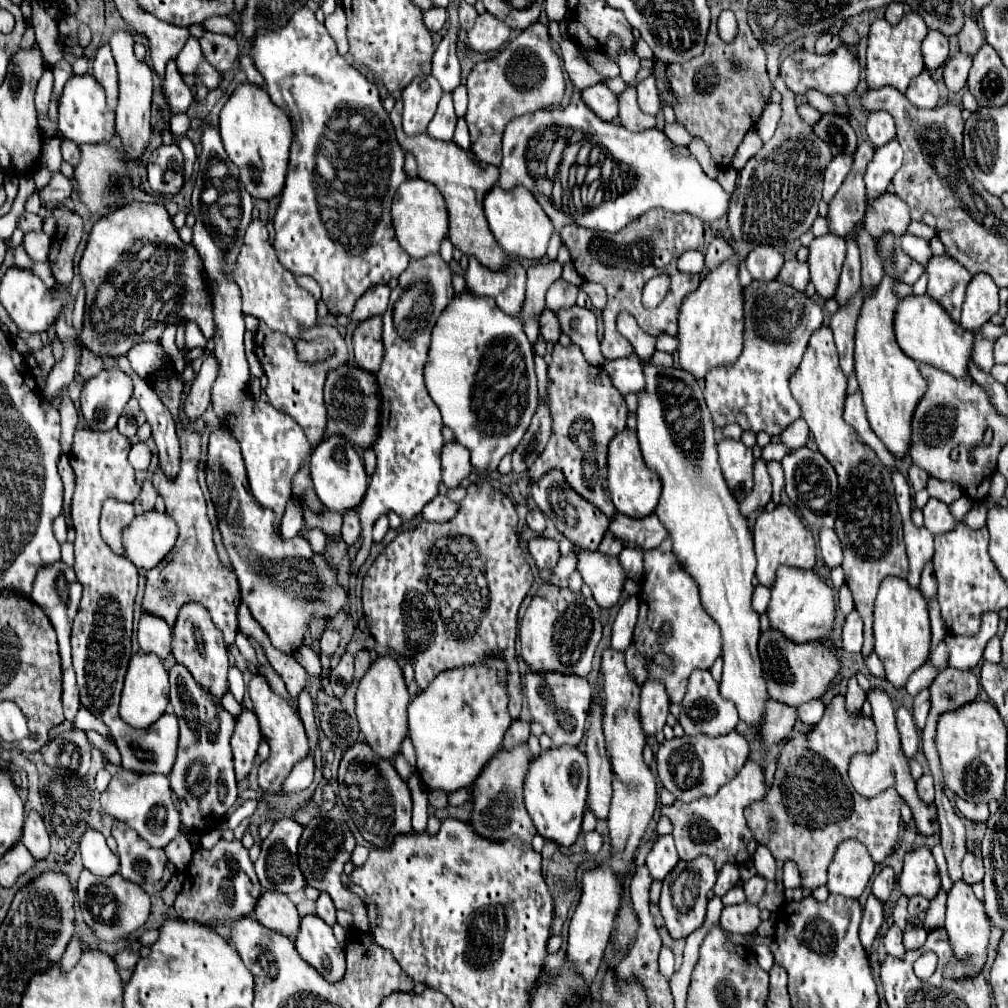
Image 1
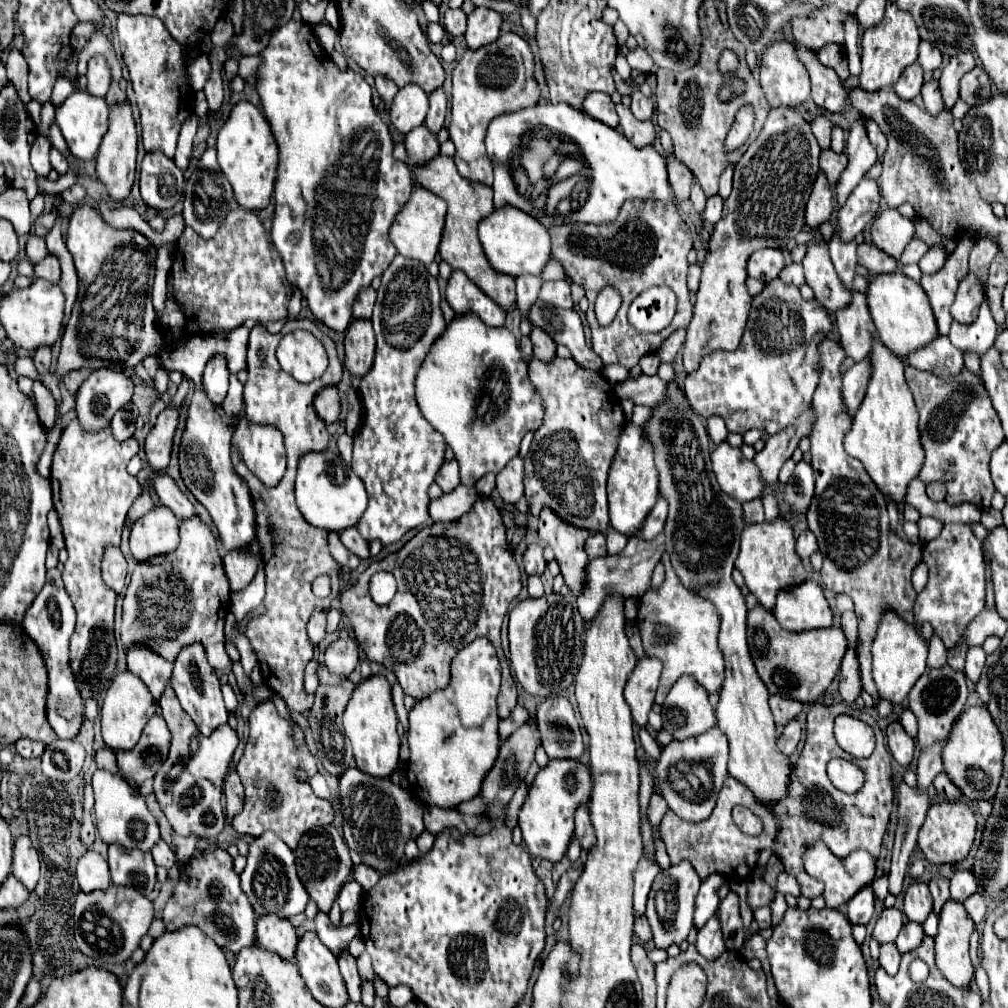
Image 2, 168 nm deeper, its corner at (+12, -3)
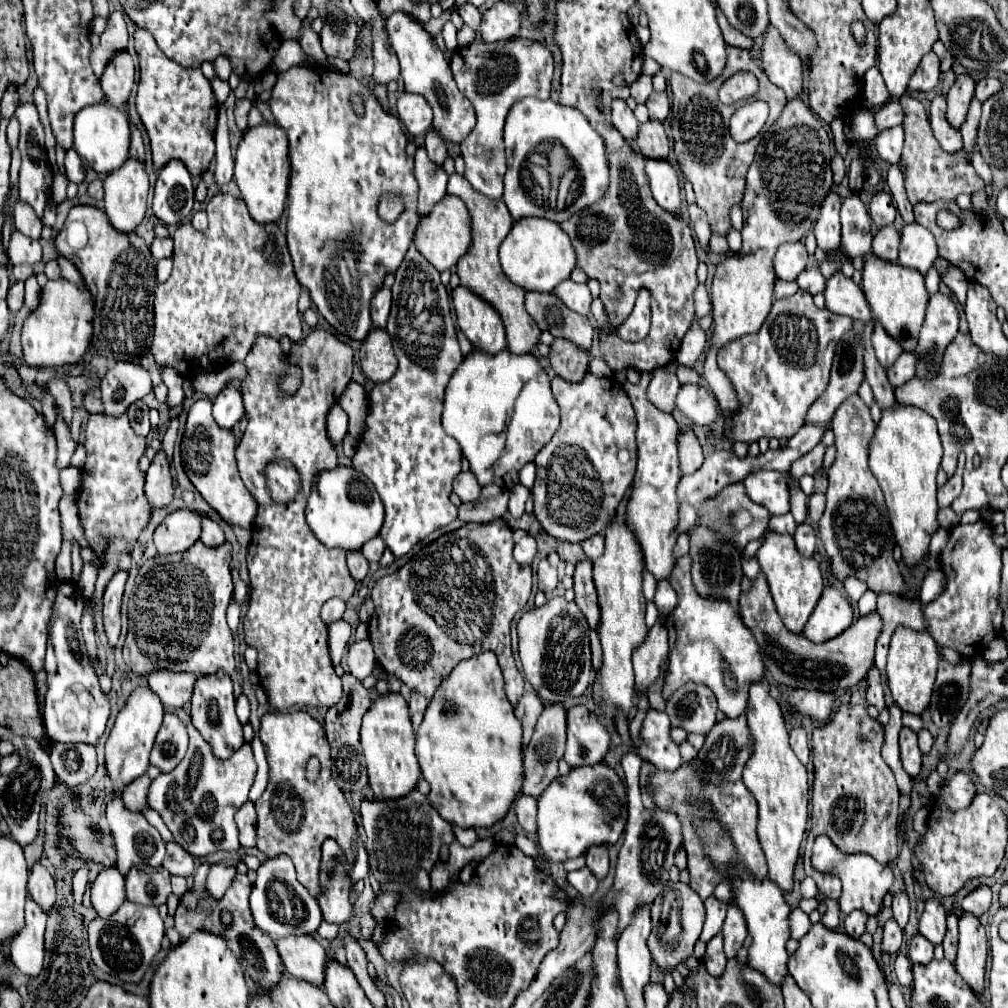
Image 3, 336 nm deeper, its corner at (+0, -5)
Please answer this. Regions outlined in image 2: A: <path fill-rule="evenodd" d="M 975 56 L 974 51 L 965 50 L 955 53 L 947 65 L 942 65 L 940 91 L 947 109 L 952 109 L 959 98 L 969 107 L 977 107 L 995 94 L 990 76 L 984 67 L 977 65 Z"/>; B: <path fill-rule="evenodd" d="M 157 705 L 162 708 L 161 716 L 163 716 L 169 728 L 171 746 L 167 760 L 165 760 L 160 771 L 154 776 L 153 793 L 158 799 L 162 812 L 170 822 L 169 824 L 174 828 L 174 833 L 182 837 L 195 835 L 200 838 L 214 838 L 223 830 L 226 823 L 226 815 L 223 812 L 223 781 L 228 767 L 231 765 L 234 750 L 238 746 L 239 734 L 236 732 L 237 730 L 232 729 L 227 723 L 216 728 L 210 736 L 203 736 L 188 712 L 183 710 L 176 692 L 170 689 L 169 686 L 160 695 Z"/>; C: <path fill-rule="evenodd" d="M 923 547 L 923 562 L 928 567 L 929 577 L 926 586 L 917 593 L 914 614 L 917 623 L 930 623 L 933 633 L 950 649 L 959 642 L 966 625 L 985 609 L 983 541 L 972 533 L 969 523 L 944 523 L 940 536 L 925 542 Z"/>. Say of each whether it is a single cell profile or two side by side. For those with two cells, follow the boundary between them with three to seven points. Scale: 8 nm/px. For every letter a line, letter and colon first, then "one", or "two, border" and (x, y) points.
A: two, border (976, 65), (959, 80), (959, 97)
B: one
C: one

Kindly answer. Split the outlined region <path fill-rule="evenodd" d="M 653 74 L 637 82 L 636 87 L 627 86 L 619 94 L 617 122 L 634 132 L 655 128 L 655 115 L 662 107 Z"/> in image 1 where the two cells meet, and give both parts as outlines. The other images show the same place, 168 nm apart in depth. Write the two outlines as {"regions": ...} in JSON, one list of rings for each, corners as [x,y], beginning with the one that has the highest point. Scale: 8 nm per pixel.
{"regions":[[[[653,74],[649,77],[637,82],[637,100],[638,106],[643,113],[655,116],[662,107],[661,99],[659,98],[658,89],[656,87],[656,78]]],[[[627,86],[619,94],[619,114],[616,121],[634,132],[655,128],[655,116],[643,113],[638,106],[636,87]]]]}

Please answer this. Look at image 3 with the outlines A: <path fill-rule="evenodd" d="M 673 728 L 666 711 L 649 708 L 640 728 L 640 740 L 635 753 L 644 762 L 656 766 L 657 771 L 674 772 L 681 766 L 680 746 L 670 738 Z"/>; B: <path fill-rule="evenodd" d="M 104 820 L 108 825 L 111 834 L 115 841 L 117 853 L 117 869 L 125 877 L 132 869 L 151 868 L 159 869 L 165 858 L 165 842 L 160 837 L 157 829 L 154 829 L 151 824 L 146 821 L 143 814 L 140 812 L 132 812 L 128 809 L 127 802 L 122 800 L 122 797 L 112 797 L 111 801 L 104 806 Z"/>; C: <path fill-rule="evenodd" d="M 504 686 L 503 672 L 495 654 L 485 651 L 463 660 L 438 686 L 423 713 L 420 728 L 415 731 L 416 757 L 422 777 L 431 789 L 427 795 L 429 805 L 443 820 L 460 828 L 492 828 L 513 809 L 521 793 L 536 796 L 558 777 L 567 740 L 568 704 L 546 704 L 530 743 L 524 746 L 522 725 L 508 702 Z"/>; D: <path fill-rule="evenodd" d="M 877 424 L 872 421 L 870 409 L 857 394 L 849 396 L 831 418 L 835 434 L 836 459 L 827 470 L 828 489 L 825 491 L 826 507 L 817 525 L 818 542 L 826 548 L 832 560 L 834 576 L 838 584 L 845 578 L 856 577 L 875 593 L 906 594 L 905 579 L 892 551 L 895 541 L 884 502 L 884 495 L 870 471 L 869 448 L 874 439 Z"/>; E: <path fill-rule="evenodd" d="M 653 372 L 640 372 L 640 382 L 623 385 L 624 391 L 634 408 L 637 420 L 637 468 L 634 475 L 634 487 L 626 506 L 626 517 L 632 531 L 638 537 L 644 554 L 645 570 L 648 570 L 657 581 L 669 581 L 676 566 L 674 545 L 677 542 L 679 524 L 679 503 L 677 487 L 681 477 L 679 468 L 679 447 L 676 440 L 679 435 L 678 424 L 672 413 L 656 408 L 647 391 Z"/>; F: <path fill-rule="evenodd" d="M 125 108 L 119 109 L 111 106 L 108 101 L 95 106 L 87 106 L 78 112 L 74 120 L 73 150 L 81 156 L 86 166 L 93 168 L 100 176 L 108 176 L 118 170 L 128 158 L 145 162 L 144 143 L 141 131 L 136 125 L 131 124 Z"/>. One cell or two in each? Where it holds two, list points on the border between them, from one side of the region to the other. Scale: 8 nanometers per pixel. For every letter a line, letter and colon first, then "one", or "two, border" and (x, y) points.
A: one
B: one
C: two, border (524, 746), (522, 749), (522, 763), (524, 766), (521, 785), (522, 792)
D: one
E: one
F: two, border (132, 124), (130, 126), (129, 157)

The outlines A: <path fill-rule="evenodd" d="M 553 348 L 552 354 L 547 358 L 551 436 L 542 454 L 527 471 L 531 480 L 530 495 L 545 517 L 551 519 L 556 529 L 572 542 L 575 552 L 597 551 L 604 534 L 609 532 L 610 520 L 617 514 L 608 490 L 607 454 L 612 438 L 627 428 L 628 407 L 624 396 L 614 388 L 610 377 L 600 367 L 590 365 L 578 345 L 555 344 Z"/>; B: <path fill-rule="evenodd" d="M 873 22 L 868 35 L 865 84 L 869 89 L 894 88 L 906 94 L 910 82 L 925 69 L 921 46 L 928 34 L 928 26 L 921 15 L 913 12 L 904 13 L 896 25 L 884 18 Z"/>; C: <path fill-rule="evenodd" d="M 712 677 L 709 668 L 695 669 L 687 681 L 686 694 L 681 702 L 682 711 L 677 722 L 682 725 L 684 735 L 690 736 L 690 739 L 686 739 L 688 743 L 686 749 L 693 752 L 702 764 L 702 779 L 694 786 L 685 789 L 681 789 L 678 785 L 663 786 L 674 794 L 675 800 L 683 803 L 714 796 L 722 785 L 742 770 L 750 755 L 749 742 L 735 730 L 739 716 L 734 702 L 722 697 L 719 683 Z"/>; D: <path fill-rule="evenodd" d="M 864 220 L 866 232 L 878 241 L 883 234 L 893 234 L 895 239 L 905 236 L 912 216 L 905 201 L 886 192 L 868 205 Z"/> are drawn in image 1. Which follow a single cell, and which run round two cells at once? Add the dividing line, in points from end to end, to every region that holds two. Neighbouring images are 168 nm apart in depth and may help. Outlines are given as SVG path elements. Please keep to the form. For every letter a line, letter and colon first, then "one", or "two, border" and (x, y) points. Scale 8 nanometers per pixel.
A: two, border (531, 482), (552, 469), (557, 469), (579, 496), (591, 502), (611, 519)
B: one
C: two, border (735, 730), (717, 736), (709, 736), (707, 734), (690, 736)
D: one

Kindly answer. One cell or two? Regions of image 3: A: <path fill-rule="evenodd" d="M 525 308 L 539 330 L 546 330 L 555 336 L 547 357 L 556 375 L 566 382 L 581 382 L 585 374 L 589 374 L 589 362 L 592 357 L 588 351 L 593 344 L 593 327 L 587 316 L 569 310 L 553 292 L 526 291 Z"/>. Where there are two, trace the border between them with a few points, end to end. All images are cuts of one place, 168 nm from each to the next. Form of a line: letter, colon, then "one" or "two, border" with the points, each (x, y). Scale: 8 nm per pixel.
A: two, border (555, 338), (569, 339), (581, 348), (588, 350)

